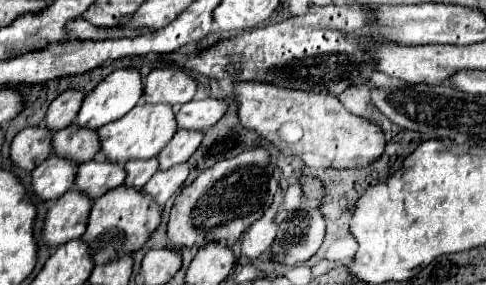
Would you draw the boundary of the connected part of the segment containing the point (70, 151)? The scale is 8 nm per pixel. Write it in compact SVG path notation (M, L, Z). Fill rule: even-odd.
M72 123L54 135L54 153L76 163L90 161L98 153L98 133Z

